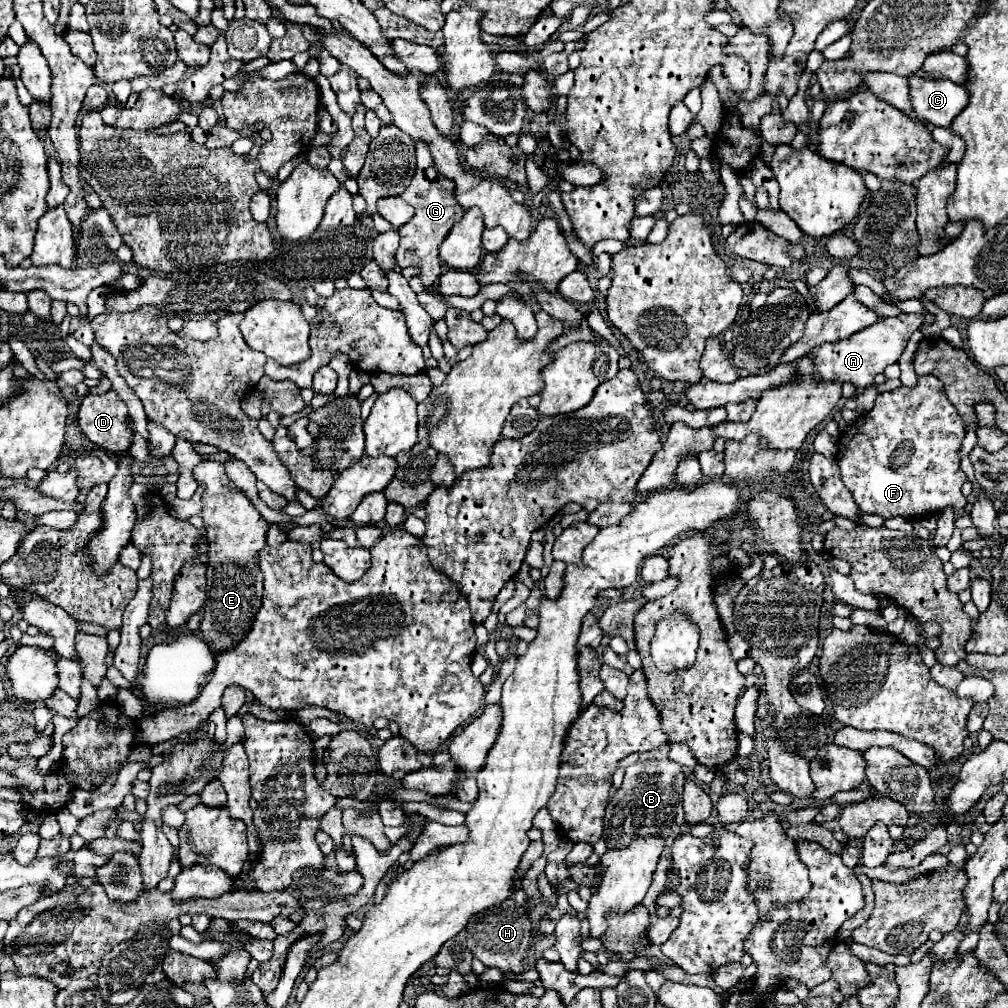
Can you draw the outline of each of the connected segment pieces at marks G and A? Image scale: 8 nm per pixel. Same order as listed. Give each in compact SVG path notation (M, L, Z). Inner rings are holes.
M419 140L419 142L415 142L415 150L417 150L417 170L413 174L411 184L401 194L401 198L415 208L415 216L399 228L401 244L399 244L399 250L395 256L397 256L397 264L401 268L407 268L407 266L421 268L421 280L425 284L425 290L431 294L437 294L433 288L437 286L439 274L443 272L441 262L439 262L439 244L449 234L449 228L463 216L465 210L455 200L453 180L445 178L443 174L439 174L435 170L427 144Z
M901 314L897 318L879 318L873 326L855 332L853 336L841 342L825 342L819 348L813 348L805 358L813 358L813 380L827 380L827 382L851 382L857 390L865 390L873 384L873 378L885 370L885 366L895 364L911 334L921 328L923 316L921 314Z

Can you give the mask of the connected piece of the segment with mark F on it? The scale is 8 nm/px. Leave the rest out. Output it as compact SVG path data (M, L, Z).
M927 374L921 376L913 388L899 386L893 392L879 394L873 410L847 426L839 440L839 452L835 460L841 468L841 480L853 492L861 512L879 514L883 518L923 518L927 514L941 512L947 506L959 510L967 504L967 498L961 494L961 486L967 482L967 478L959 468L957 456L963 438L965 426L961 424L961 416L953 404L947 400L945 390L941 388L941 380Z

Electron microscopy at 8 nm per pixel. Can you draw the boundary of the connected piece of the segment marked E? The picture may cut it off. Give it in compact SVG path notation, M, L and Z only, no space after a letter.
M203 460L195 468L195 478L205 484L201 518L209 542L207 598L199 630L211 652L225 652L245 640L261 608L263 580L257 568L257 552L265 548L265 532L269 524L255 510L251 500L227 478L221 462Z

